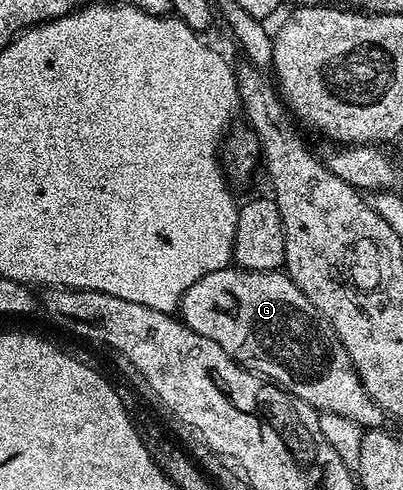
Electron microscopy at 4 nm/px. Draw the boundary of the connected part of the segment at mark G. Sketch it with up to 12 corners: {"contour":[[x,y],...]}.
{"contour":[[210,272],[178,317],[239,366],[385,425],[287,273]]}

